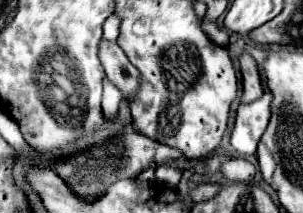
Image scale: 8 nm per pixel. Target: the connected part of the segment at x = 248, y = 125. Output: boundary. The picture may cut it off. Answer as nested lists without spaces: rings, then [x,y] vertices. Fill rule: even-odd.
[[[264,93],[260,99],[248,105],[240,105],[236,111],[234,129],[230,133],[230,145],[236,153],[254,157],[256,145],[266,131],[268,119],[270,119],[270,101],[272,95]]]

